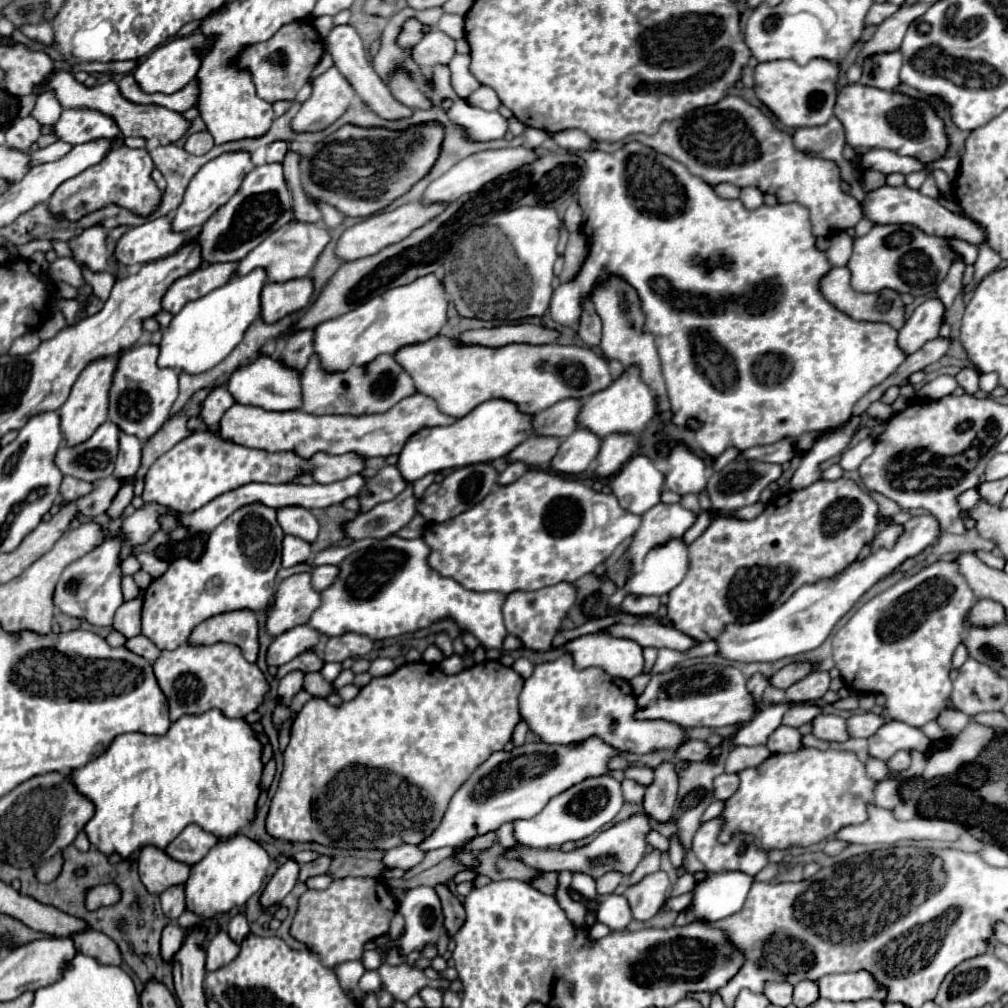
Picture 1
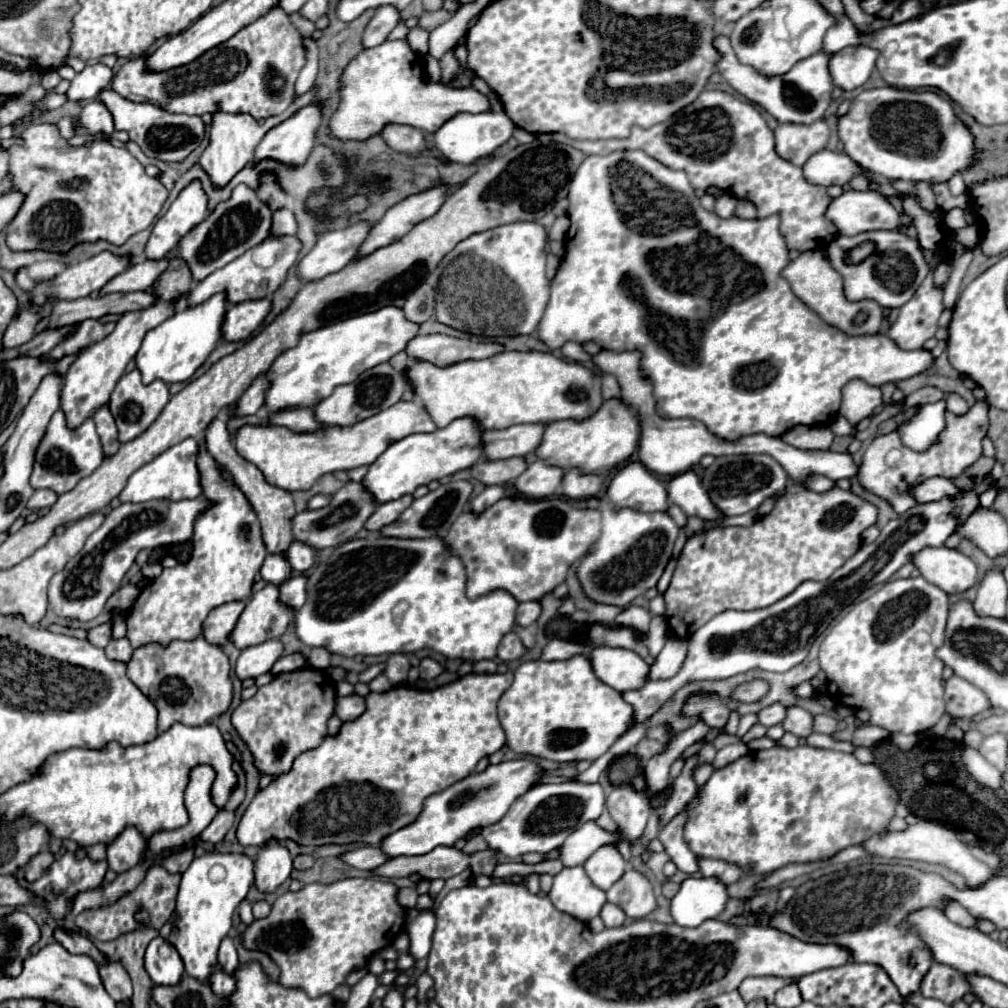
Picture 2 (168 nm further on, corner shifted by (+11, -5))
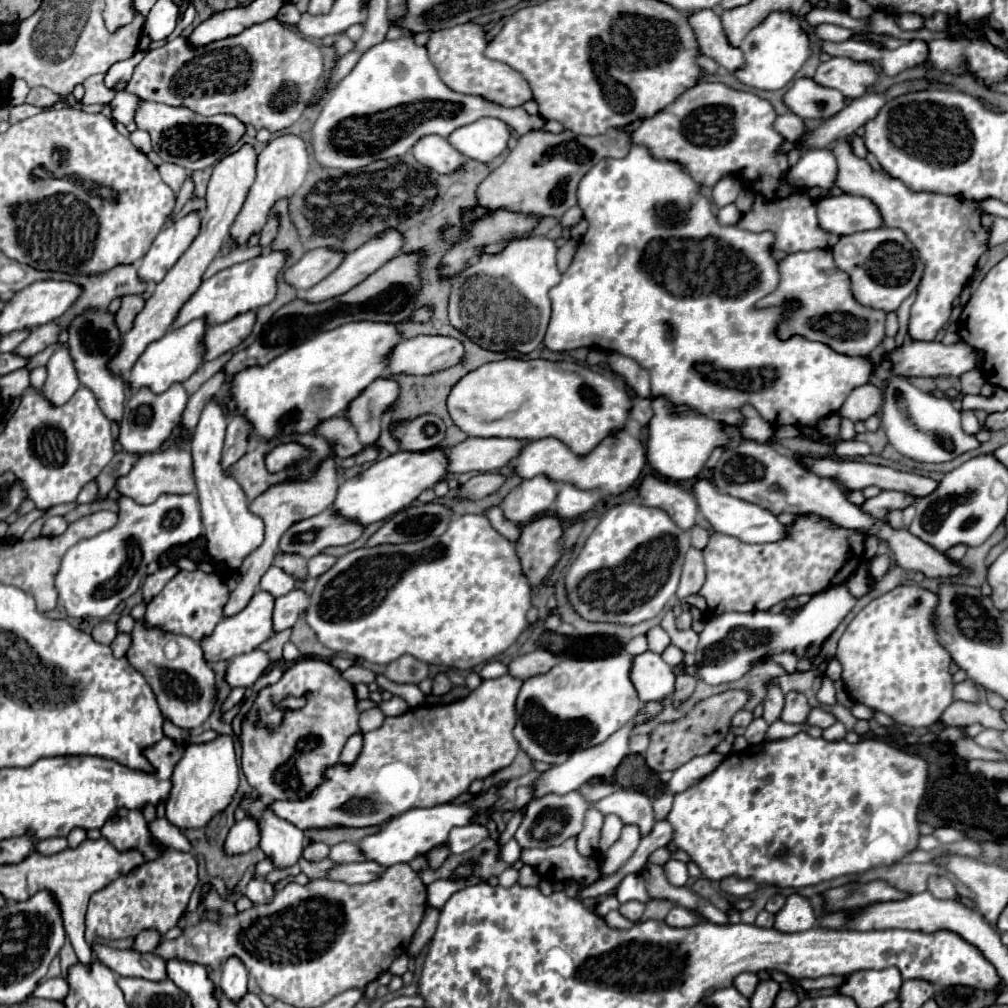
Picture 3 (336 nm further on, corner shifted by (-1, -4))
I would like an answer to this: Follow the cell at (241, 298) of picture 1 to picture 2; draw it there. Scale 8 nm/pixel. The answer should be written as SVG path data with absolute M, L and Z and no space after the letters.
M217 293L211 299L191 307L183 305L179 307L169 319L165 319L161 325L151 329L143 345L135 357L137 369L143 375L143 383L151 383L155 379L161 379L165 383L177 383L177 381L187 381L193 377L193 373L205 363L205 359L215 351L215 347L223 339L223 319L227 313L229 301L225 293Z

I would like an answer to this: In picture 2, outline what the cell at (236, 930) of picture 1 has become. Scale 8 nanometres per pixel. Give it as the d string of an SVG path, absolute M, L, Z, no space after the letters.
M225 937L221 941L221 947L219 947L219 963L221 967L225 967L225 971L229 971L233 975L233 971L237 969L237 949L235 949L235 941L231 937Z

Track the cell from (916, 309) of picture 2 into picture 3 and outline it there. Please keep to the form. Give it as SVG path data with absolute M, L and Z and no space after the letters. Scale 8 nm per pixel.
M847 140L837 142L831 152L837 158L837 178L835 186L845 194L863 196L875 202L881 212L883 224L887 228L899 228L905 232L907 240L917 248L921 262L925 264L923 278L917 286L915 302L911 304L909 316L909 336L913 340L935 340L937 332L949 322L955 300L959 298L965 282L971 278L979 258L989 248L989 226L981 224L985 210L981 210L975 202L959 200L955 196L945 194L929 194L929 192L913 192L901 180L895 180L883 172L871 168L865 158L855 156L851 144Z

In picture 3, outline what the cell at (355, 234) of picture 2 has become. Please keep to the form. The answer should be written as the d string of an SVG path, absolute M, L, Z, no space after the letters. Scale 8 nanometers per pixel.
M309 250L305 256L283 272L289 286L297 290L309 290L321 278L329 276L341 264L341 254L329 254L329 250Z

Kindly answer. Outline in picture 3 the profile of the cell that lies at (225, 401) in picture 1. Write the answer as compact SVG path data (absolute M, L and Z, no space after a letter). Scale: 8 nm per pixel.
M283 554L281 558L275 556L273 564L277 568L281 568L285 574L293 576L295 580L305 580L307 578L307 560L301 558L299 554Z

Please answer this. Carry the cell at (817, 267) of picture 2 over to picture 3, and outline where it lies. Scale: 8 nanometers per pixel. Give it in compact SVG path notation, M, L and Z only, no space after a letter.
M829 250L793 252L779 260L779 286L775 292L755 304L755 308L785 306L789 300L799 302L797 308L789 310L787 316L777 324L777 336L789 340L791 336L805 336L811 342L821 342L845 356L869 358L871 352L885 338L885 312L863 308L851 294L849 274L835 268Z

